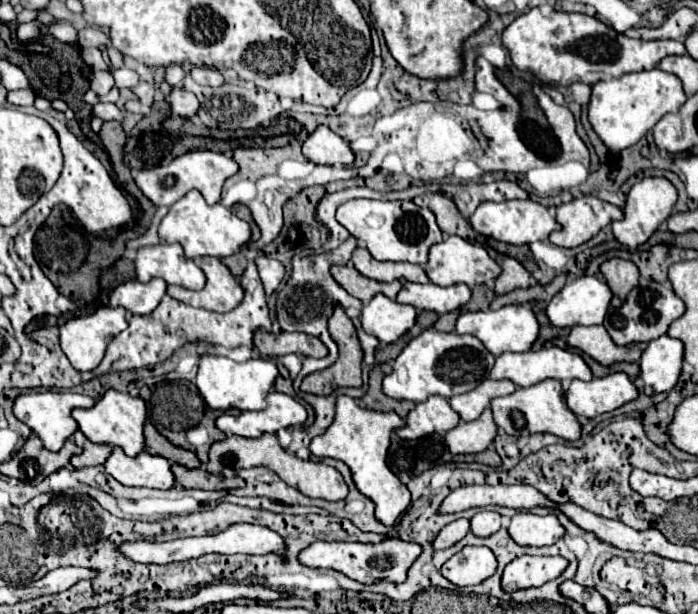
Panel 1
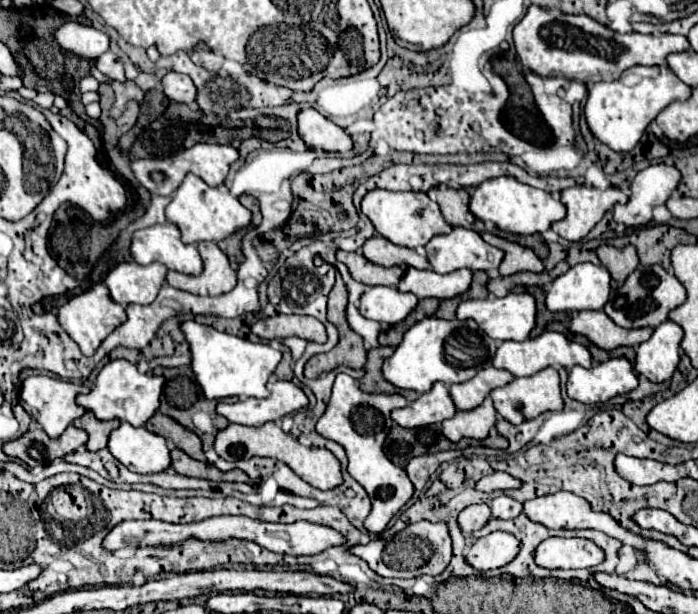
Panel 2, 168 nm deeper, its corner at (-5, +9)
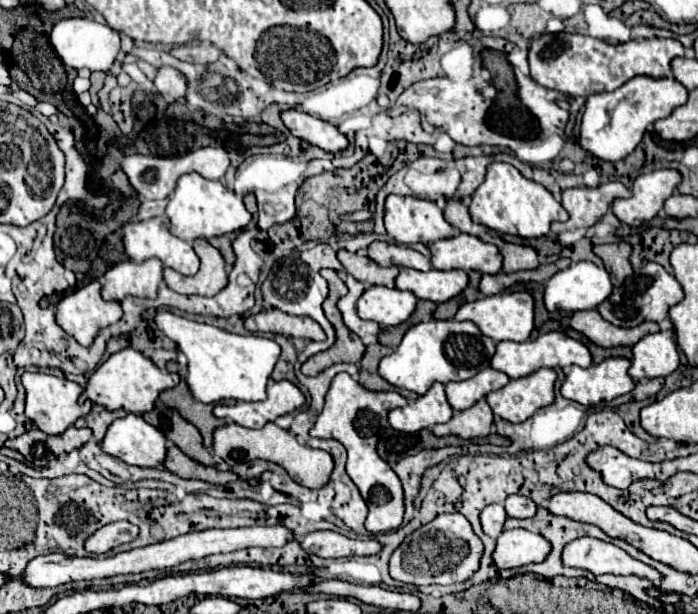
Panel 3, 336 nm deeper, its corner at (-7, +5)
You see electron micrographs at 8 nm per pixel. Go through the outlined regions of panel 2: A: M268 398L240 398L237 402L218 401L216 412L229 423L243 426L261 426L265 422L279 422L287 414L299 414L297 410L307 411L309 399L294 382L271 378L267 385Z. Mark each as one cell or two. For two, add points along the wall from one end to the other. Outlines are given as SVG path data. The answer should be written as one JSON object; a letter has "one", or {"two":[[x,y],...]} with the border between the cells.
{"A":"one"}

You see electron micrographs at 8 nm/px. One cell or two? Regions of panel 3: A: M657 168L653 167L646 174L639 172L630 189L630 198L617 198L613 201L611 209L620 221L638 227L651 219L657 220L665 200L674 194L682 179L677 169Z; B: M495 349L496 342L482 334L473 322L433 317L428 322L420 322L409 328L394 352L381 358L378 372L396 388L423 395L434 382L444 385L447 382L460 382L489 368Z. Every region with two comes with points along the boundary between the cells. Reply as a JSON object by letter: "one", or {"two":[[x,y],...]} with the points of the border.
{"A":"one","B":"one"}

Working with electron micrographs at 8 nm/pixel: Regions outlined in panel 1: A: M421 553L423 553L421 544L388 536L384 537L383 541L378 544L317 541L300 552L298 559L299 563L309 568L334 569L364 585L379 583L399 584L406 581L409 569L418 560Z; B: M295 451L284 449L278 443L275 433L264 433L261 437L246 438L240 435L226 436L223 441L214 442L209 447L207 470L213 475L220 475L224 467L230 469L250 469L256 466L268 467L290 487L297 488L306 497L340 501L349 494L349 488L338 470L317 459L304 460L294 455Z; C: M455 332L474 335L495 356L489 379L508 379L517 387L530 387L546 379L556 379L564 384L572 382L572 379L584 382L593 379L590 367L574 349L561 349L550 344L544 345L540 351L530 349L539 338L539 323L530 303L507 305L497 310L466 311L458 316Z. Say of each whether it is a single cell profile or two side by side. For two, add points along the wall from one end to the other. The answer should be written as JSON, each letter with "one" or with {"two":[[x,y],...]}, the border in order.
{"A":"one","B":"one","C":{"two":[[530,350],[506,351],[495,357]]}}

